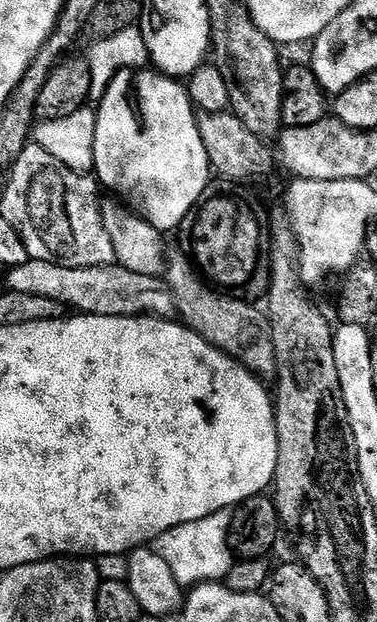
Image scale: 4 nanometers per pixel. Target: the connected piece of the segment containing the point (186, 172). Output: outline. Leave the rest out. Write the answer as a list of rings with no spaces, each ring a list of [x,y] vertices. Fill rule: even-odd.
[[[129,67],[118,69],[113,82],[99,99],[98,105],[101,106],[95,109],[97,122],[92,172],[104,188],[106,185],[111,192],[138,201],[149,212],[149,224],[158,231],[166,231],[179,228],[181,220],[185,216],[188,218],[198,202],[206,196],[205,188],[209,185],[211,166],[207,147],[200,138],[199,117],[189,98],[188,88],[176,77],[168,76],[153,67],[146,68],[138,73],[132,73]]]

